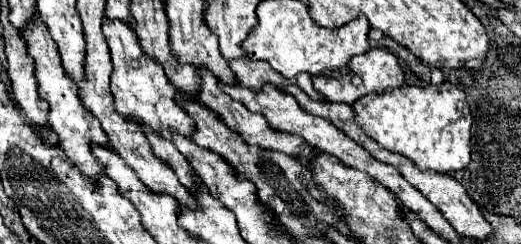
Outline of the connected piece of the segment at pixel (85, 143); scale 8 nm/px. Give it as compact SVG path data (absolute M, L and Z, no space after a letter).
M36 17L36 23L32 23L32 31L28 31L28 35L24 35L24 39L28 45L28 55L36 63L36 79L40 85L40 95L50 105L48 121L50 121L52 131L56 131L60 137L60 149L84 173L84 177L88 177L92 183L98 183L98 179L106 167L92 155L92 145L102 145L102 147L110 149L110 141L104 135L100 121L96 121L96 117L90 111L84 111L84 105L80 103L80 97L78 97L78 85L66 77L66 73L62 69L58 47L52 41L52 37L48 35L48 27L44 27L40 17Z

